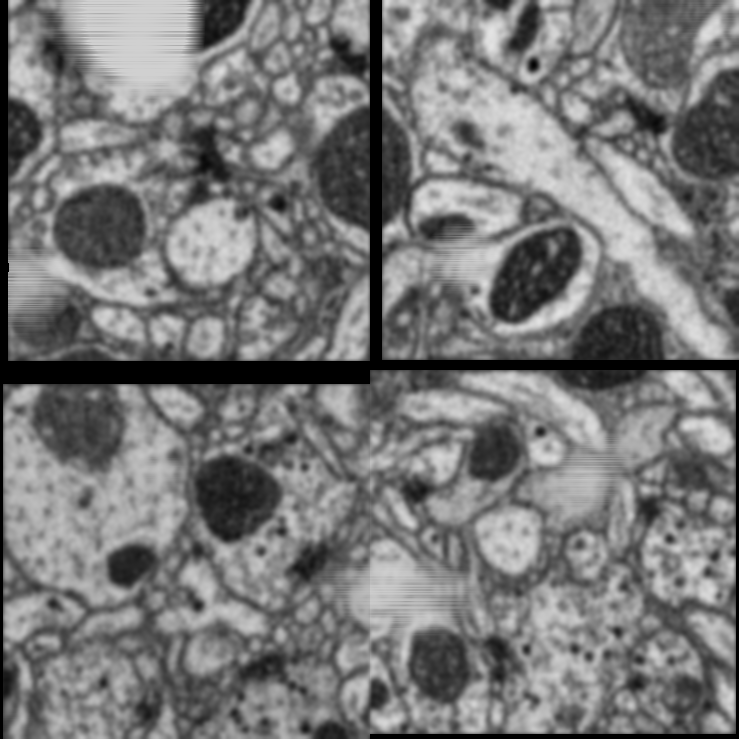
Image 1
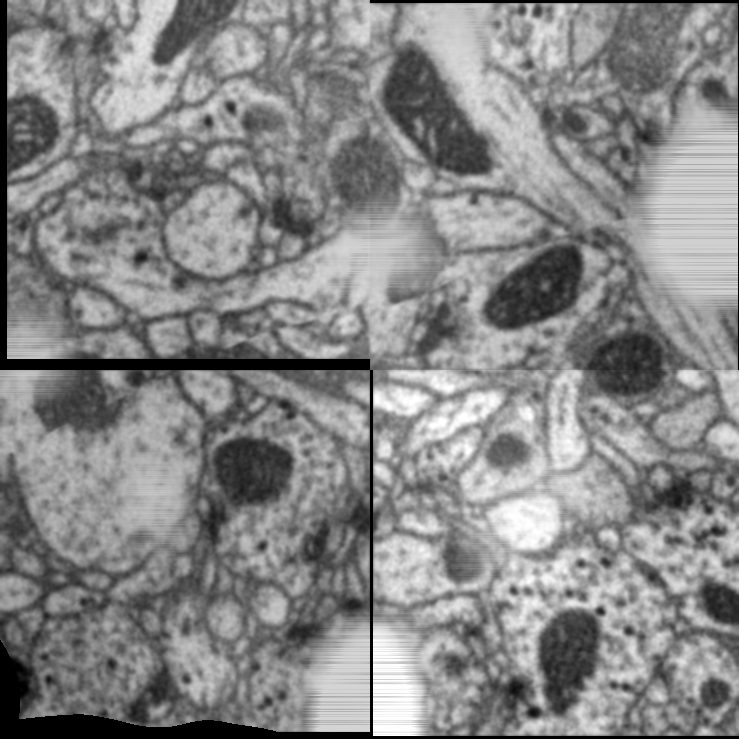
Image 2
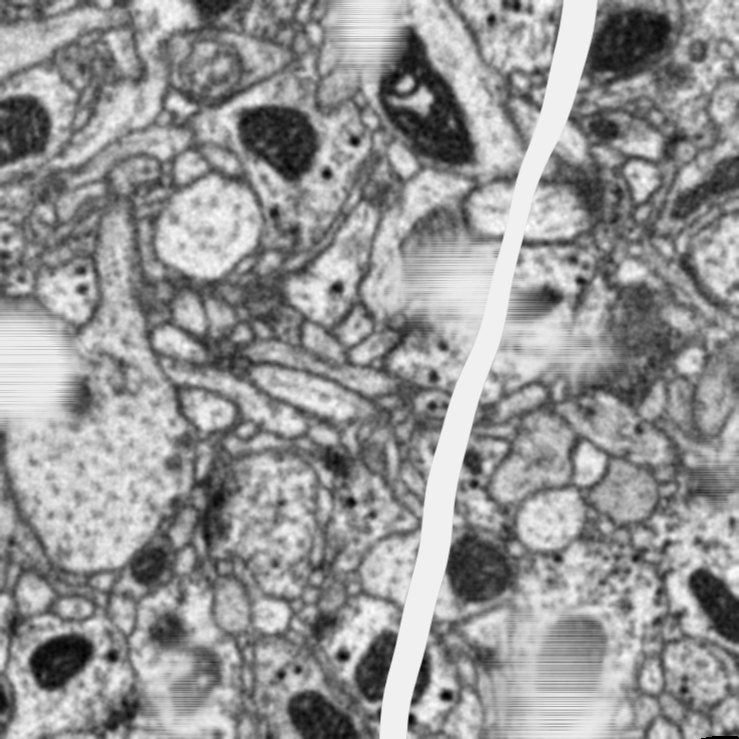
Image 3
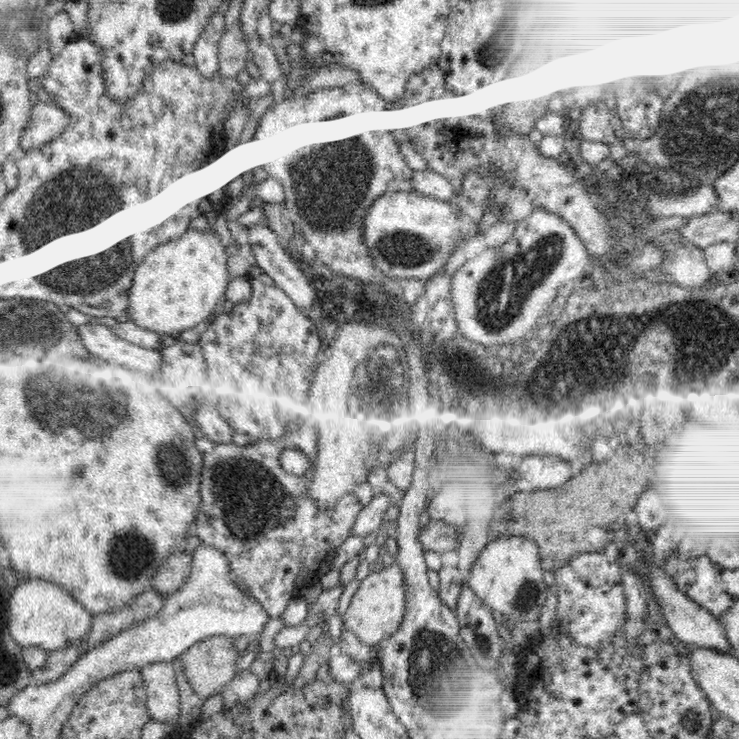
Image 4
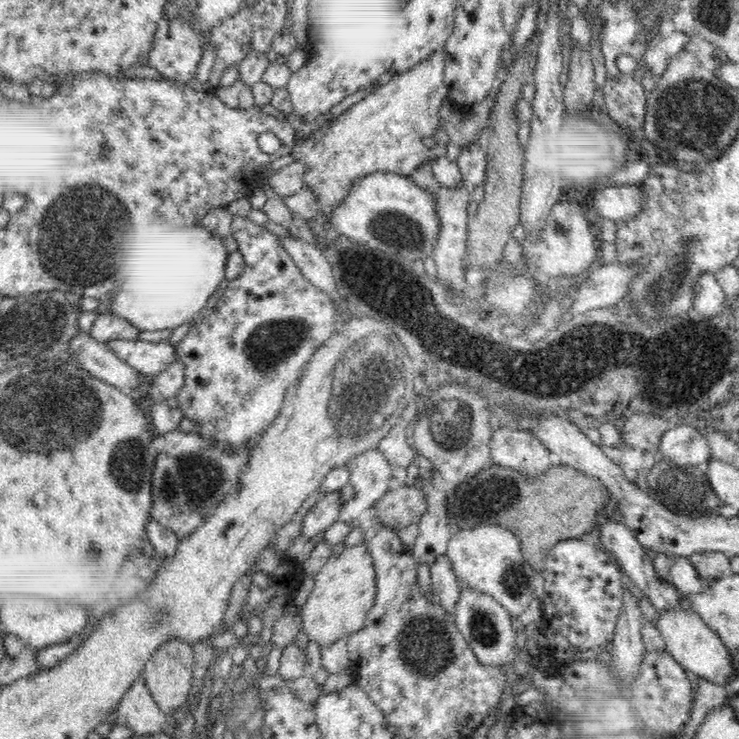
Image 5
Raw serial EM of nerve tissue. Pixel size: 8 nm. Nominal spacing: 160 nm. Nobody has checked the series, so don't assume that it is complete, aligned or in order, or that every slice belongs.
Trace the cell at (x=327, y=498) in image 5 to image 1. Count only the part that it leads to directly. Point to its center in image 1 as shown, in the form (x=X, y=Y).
(x=412, y=442)

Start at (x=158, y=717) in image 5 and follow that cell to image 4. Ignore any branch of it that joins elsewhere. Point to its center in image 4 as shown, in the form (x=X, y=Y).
(x=162, y=688)

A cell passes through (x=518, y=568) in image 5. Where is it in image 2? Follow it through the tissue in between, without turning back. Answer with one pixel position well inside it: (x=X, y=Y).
(x=527, y=524)

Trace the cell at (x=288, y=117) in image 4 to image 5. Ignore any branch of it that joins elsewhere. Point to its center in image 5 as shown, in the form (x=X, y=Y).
(x=384, y=131)

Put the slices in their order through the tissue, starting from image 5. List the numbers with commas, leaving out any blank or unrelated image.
5, 4, 1, 2, 3

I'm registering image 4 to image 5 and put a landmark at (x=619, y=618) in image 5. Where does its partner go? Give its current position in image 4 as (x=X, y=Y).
(x=627, y=634)

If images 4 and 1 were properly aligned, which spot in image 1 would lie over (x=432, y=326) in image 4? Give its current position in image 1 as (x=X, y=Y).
(x=448, y=302)

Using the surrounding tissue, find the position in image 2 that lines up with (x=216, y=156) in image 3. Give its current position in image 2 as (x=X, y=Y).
(x=221, y=148)

